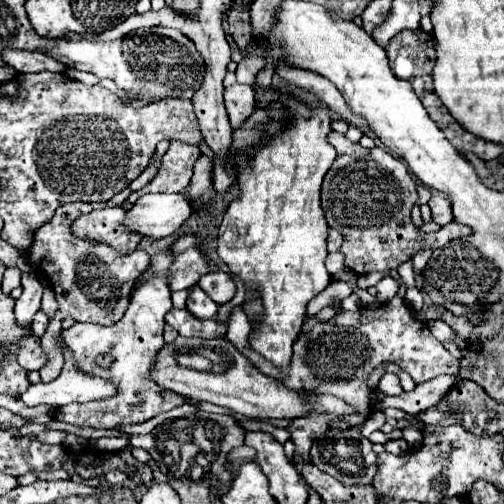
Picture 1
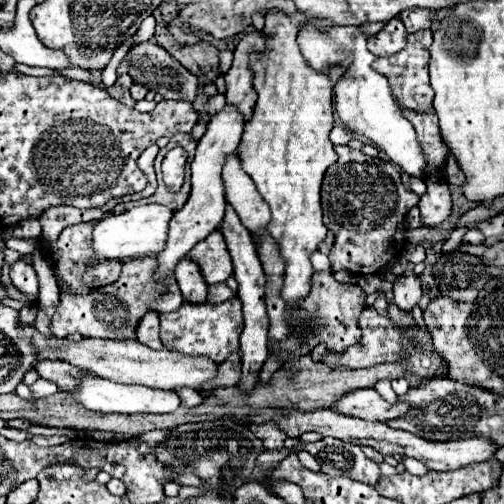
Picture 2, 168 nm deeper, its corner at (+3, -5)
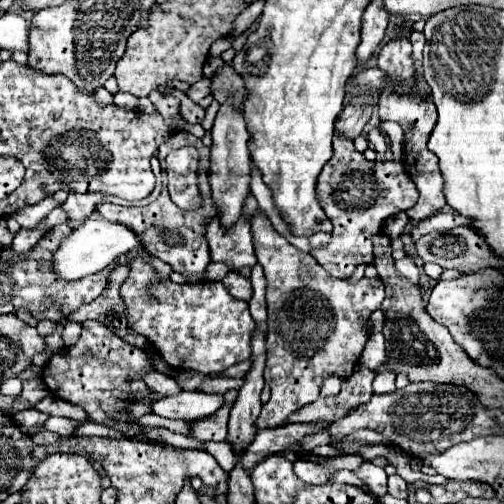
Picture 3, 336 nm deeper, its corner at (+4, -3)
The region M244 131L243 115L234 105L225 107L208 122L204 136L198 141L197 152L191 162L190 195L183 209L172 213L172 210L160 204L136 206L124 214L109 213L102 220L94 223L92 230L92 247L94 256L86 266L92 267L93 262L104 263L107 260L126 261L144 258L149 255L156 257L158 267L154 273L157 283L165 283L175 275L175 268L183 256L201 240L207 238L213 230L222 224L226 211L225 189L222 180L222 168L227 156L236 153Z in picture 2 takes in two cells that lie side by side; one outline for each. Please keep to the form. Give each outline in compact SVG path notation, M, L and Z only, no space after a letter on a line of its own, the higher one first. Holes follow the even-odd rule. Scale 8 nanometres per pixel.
M225 104L225 107L208 122L204 136L198 141L197 152L191 162L191 187L190 195L183 209L173 213L168 224L168 239L164 249L158 253L156 260L158 267L154 273L157 283L165 283L175 275L175 268L183 256L201 240L207 238L213 230L222 224L226 211L225 189L222 180L222 168L227 156L236 153L244 131L243 115L234 105Z
M160 204L136 206L124 214L109 213L102 220L94 223L92 230L92 247L94 256L86 266L92 267L93 262L104 263L107 260L126 261L144 258L149 255L158 256L168 239L168 224L173 217L172 210Z

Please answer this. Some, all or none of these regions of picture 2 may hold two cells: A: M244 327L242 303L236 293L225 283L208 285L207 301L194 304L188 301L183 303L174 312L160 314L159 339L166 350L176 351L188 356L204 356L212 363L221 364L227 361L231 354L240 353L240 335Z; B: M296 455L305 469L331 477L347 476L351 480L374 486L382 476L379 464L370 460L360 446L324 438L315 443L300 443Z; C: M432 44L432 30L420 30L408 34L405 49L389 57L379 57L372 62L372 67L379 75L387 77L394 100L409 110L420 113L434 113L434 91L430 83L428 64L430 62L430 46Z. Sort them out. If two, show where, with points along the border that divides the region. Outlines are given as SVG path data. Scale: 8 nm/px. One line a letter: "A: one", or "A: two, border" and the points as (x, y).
A: two, border (235, 295), (218, 303), (207, 301)
B: two, border (297, 450), (303, 449), (308, 451), (320, 465), (322, 472)
C: one

